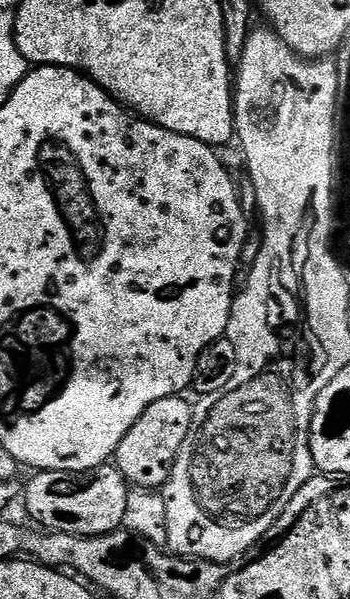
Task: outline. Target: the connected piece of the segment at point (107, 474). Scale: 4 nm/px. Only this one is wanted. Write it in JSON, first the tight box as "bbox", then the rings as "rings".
{"bbox":[25,465,129,537],"rings":[[[114,465],[92,471],[40,471],[25,483],[30,522],[48,531],[60,531],[77,537],[97,537],[120,530],[125,521],[129,484]]]}

